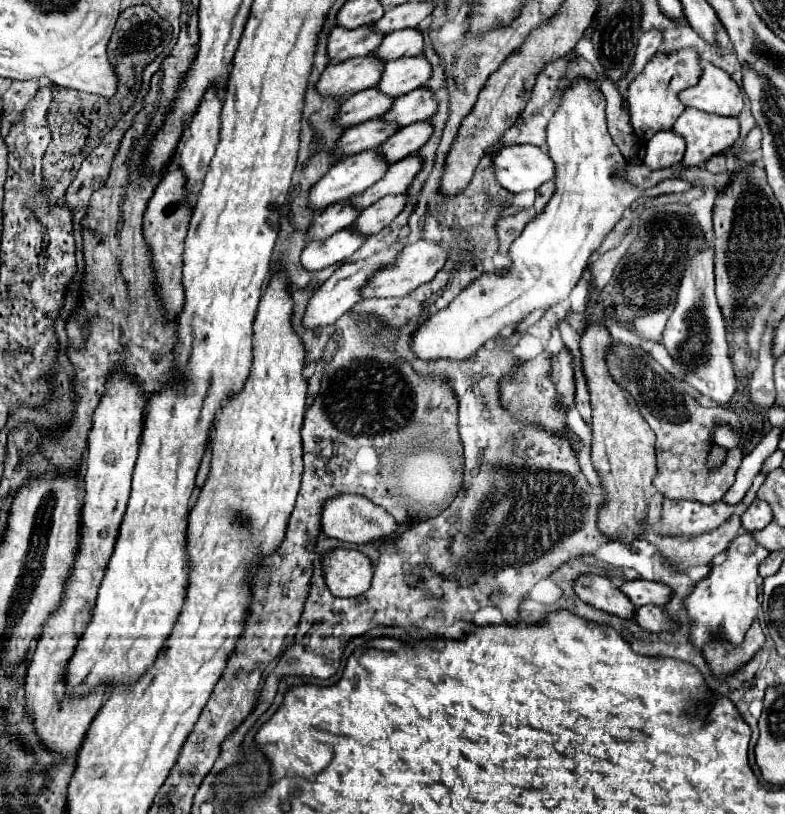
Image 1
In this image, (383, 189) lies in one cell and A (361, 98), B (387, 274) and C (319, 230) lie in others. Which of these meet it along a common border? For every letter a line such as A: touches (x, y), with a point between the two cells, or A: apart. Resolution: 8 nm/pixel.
A: apart
B: apart
C: touches (353, 206)

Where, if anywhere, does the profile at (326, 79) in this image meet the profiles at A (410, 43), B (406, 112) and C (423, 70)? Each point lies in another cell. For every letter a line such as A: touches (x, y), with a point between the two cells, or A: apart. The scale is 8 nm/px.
A: touches (378, 57)
B: apart
C: touches (382, 74)

